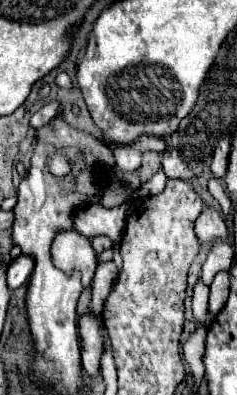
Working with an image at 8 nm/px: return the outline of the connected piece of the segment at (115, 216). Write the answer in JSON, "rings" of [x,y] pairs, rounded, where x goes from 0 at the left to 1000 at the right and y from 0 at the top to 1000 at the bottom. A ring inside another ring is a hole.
{"rings":[[[363,516],[312,537],[312,582],[371,608],[405,597],[456,597],[464,608],[506,608],[532,572],[540,522],[430,527],[422,516]]]}

